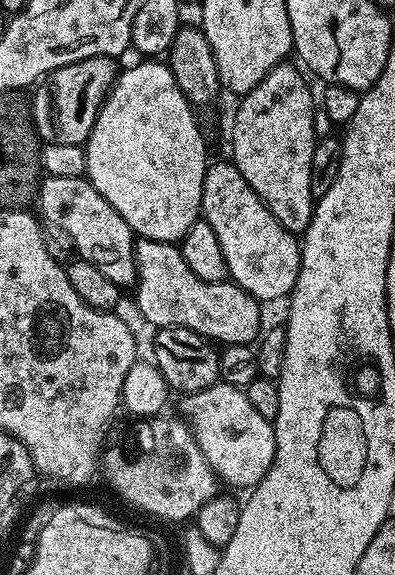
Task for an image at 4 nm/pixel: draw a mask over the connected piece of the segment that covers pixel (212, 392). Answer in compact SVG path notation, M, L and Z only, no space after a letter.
M218 383L207 387L203 391L184 394L180 400L180 416L184 417L185 422L191 427L207 463L218 478L224 484L226 481L227 484L234 485L235 488L242 489L242 491L259 484L263 475L267 475L267 471L275 459L275 447L277 446L275 431L273 430L273 423L263 419L263 415L259 415L259 411L255 411L255 407L251 407L251 399L247 399L244 388Z

